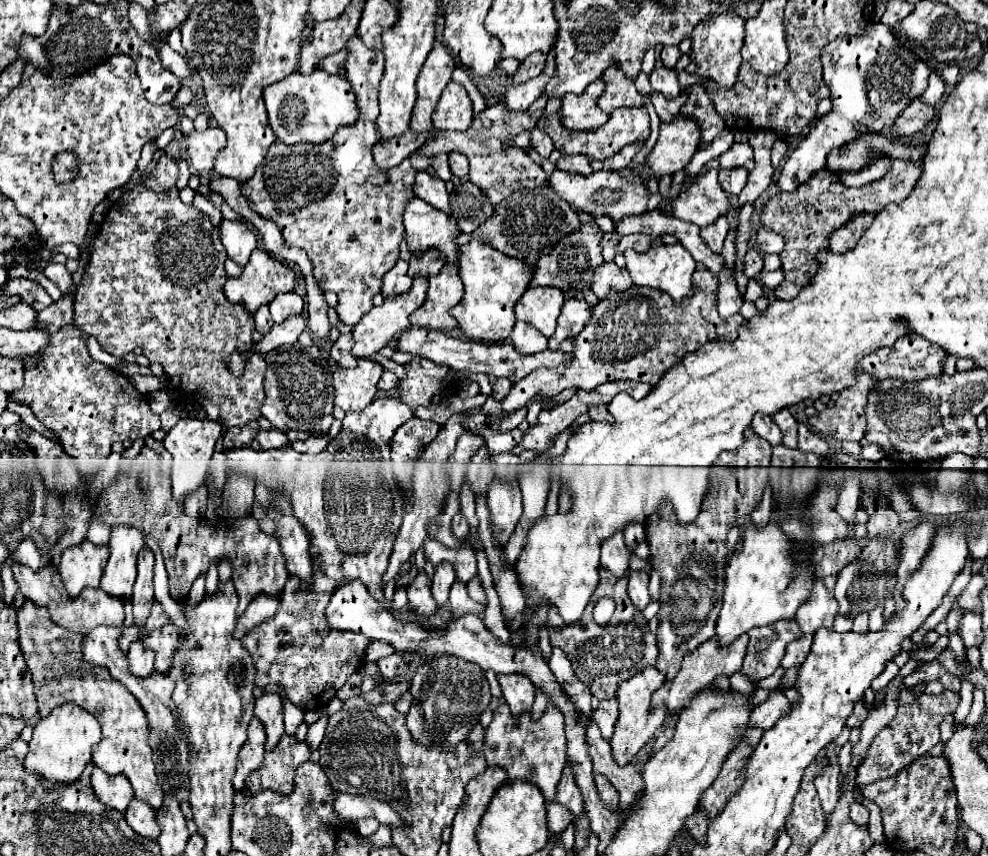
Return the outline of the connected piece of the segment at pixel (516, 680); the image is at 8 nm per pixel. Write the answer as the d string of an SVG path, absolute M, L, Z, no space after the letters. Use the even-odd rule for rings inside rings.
M498 675L502 693L506 703L510 705L512 715L522 715L532 709L534 703L534 691L532 683L524 679L524 675Z

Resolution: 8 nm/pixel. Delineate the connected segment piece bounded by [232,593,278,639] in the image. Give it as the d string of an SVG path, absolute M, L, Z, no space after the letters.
M264 593L256 595L256 599L252 599L252 603L246 607L242 617L238 619L238 625L232 637L242 639L248 629L256 627L256 623L262 623L264 619L272 619L272 615L276 613L276 607L278 607L278 597L264 595Z

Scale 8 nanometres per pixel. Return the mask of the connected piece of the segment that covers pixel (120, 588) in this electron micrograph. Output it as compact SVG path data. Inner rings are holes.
M120 527L120 533L116 529L110 537L110 559L104 567L100 589L118 599L130 599L136 581L136 557L144 547L144 535L132 527Z

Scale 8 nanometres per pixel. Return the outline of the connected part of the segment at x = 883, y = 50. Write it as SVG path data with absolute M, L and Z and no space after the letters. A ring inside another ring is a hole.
M870 22L862 35L834 39L822 49L824 83L830 89L832 109L812 127L810 135L792 151L778 179L780 191L794 191L816 171L826 167L828 151L842 147L858 133L890 129L898 115L928 87L932 69L918 55L904 53L892 29L882 22ZM860 127L860 131L856 131Z

